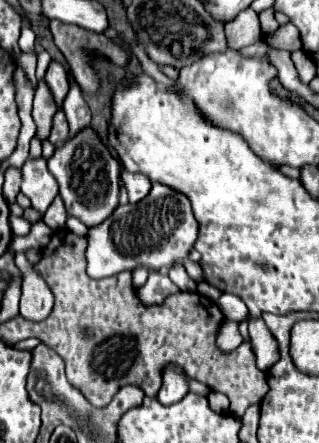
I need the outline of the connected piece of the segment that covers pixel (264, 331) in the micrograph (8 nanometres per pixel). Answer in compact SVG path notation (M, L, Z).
M252 318L248 324L248 334L256 356L256 365L262 371L268 371L280 358L278 342L264 324L262 318Z

